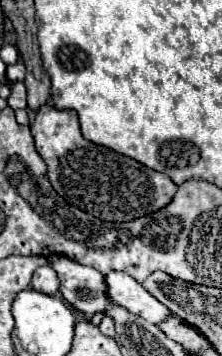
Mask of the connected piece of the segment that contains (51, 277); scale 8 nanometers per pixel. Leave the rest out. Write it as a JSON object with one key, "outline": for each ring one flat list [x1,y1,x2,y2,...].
{"outline":[[51,266,37,268,33,274,33,280,31,280,31,288,39,290,43,294,55,294,59,290,59,278,57,278,55,270]]}

